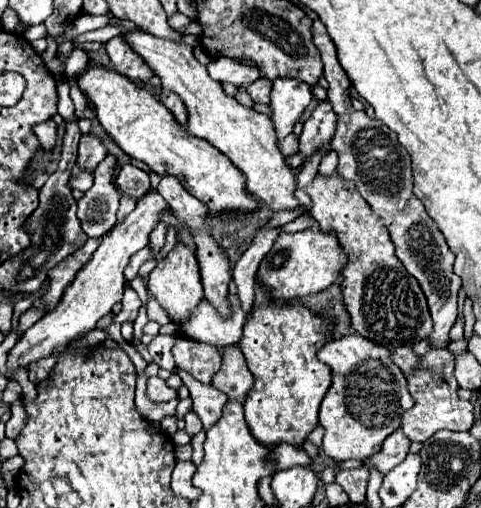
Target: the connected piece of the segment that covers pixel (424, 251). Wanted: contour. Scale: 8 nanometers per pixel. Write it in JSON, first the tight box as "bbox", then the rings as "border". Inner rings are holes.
{"bbox":[312,19,462,349],"border":[[[316,19],[312,25],[314,45],[322,53],[324,61],[324,77],[328,79],[328,103],[338,115],[338,127],[332,141],[332,149],[338,153],[338,175],[346,181],[352,181],[360,195],[368,201],[368,205],[378,213],[396,245],[396,255],[404,263],[406,271],[416,277],[420,283],[428,307],[434,321],[434,331],[430,333],[430,349],[448,349],[450,345],[450,329],[458,317],[458,291],[462,287],[460,277],[454,273],[454,253],[446,245],[438,225],[426,213],[422,201],[412,193],[412,169],[408,151],[398,143],[394,131],[390,131],[382,121],[372,119],[366,111],[356,111],[350,103],[346,87],[350,83],[346,71],[338,63],[336,45],[332,43],[326,25]]]}

